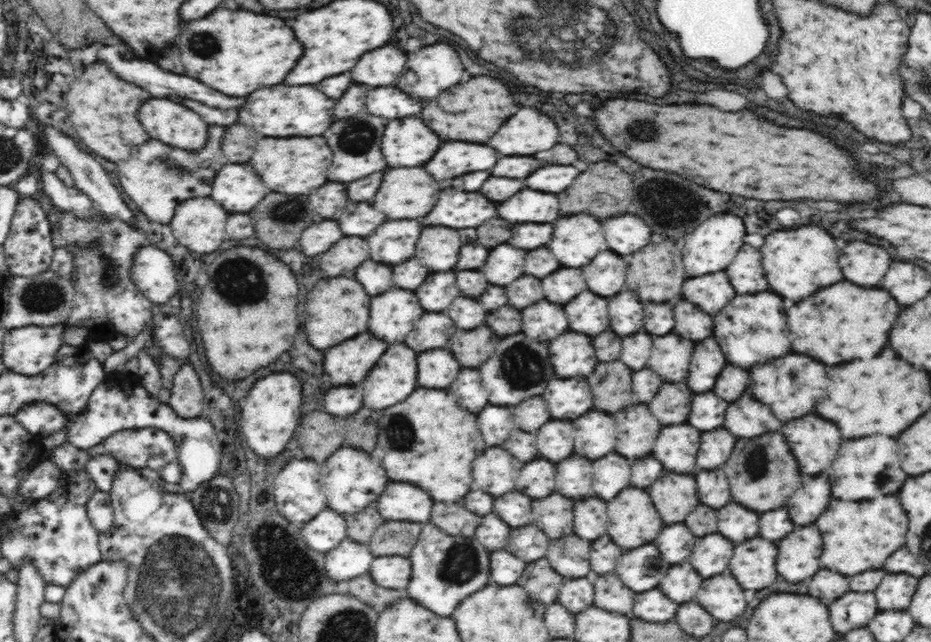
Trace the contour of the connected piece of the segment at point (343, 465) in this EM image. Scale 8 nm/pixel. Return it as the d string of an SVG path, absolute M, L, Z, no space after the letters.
M339 448L322 464L321 485L327 498L327 508L338 514L356 514L364 510L370 502L378 500L388 484L384 467L362 450Z

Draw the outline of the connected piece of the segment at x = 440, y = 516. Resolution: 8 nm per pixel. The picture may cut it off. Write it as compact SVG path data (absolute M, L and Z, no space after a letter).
M434 502L432 506L432 514L430 514L432 524L436 524L438 528L442 528L444 532L456 536L472 536L476 526L480 524L480 516L472 514L470 510L466 510L460 504L442 504L442 502Z

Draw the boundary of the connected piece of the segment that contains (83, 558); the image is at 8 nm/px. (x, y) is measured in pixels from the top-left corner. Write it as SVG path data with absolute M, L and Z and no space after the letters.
M64 471L62 480L58 482L58 486L52 491L52 494L36 501L34 505L28 506L28 508L9 515L8 534L4 536L1 549L3 558L6 558L13 568L18 568L25 561L28 561L38 569L38 573L47 584L68 587L81 572L84 573L89 567L102 560L99 548L100 532L86 514L88 499L96 489L94 481L86 471Z

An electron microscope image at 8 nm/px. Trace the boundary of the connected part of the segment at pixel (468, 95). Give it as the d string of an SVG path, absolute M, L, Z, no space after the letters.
M476 76L470 82L448 88L446 92L442 92L442 96L430 100L422 108L420 118L434 134L444 140L470 140L476 144L486 144L496 134L496 130L516 112L518 106L514 104L512 94L502 82L488 76Z

